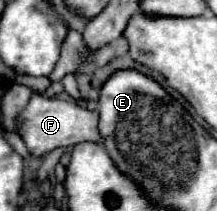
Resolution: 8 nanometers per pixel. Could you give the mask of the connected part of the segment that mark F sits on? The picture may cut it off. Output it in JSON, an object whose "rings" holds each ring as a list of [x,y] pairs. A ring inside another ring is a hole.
{"rings":[[[34,94],[28,102],[28,106],[18,116],[18,134],[24,140],[26,148],[32,156],[44,156],[46,152],[58,148],[58,146],[74,146],[80,142],[100,142],[98,136],[98,114],[90,112],[84,106],[78,106],[74,102],[64,102],[56,98],[48,98],[42,94]]]}

